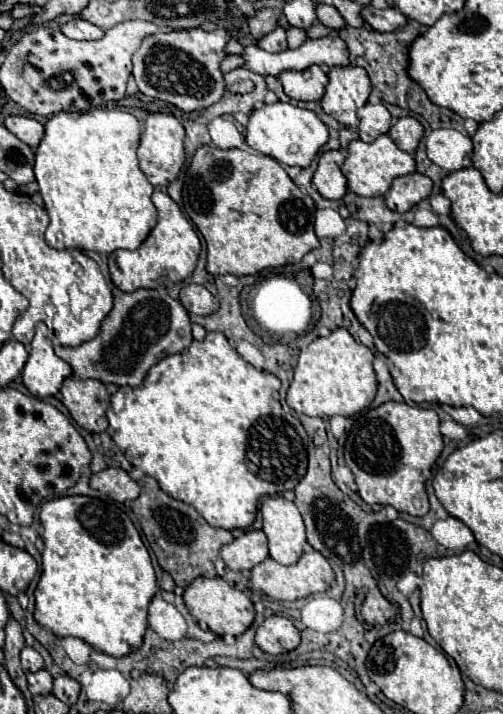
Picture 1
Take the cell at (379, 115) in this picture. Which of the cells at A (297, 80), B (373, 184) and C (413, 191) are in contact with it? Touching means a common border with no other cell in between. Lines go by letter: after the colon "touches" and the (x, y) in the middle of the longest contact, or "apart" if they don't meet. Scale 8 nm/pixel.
A: apart
B: touches (371, 141)
C: apart

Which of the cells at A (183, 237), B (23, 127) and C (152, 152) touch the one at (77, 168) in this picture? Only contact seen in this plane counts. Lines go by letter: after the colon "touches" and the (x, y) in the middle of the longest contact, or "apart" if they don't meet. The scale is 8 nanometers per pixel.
A: touches (147, 235)
B: touches (41, 137)
C: touches (137, 155)

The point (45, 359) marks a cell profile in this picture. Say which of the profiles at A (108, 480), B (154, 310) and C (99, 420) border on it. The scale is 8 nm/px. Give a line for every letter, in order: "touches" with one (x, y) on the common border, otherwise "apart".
A: apart
B: touches (63, 359)
C: touches (63, 381)

